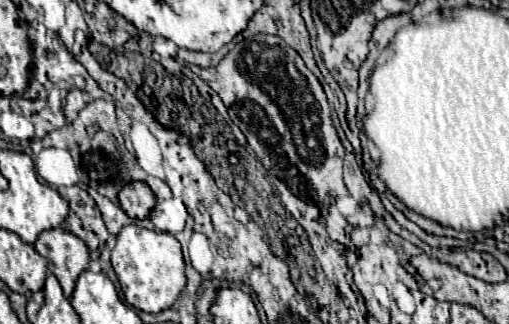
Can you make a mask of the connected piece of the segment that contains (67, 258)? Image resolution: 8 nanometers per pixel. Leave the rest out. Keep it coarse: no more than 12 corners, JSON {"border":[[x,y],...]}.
{"border":[[63,228],[41,232],[33,246],[47,258],[63,294],[89,268],[83,240]]}

